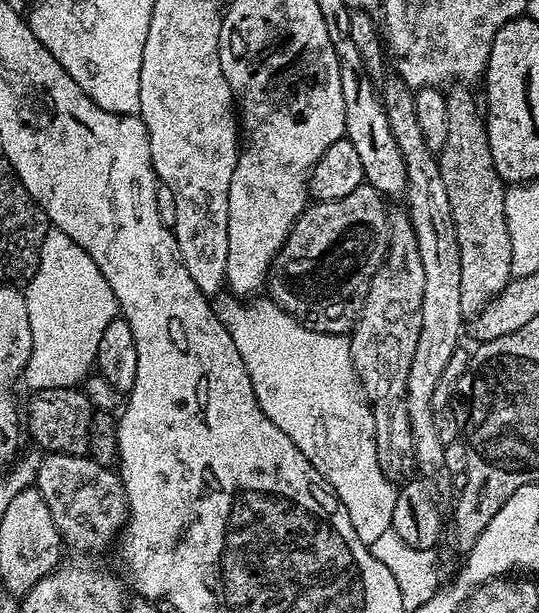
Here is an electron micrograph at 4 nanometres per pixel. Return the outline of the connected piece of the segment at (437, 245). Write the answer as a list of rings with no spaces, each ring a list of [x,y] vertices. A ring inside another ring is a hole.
[[[385,83],[382,88],[382,103],[386,110],[386,118],[390,122],[390,134],[394,134],[394,142],[398,142],[398,150],[402,150],[402,162],[406,162],[406,178],[408,187],[408,205],[406,211],[414,226],[414,234],[418,238],[418,254],[422,254],[422,271],[426,273],[426,287],[422,289],[422,330],[418,330],[418,346],[414,346],[414,362],[410,362],[410,374],[406,376],[406,414],[410,414],[410,430],[414,438],[414,454],[419,475],[424,478],[443,473],[444,443],[438,438],[438,430],[434,427],[434,390],[438,386],[438,378],[442,378],[442,370],[446,370],[446,362],[458,351],[456,344],[460,340],[460,331],[465,331],[466,318],[462,314],[462,268],[458,258],[458,240],[454,234],[454,220],[450,214],[450,200],[446,198],[446,186],[442,183],[442,170],[437,153],[426,146],[426,138],[422,138],[422,130],[418,127],[418,116],[414,114],[414,92],[407,84]]]

